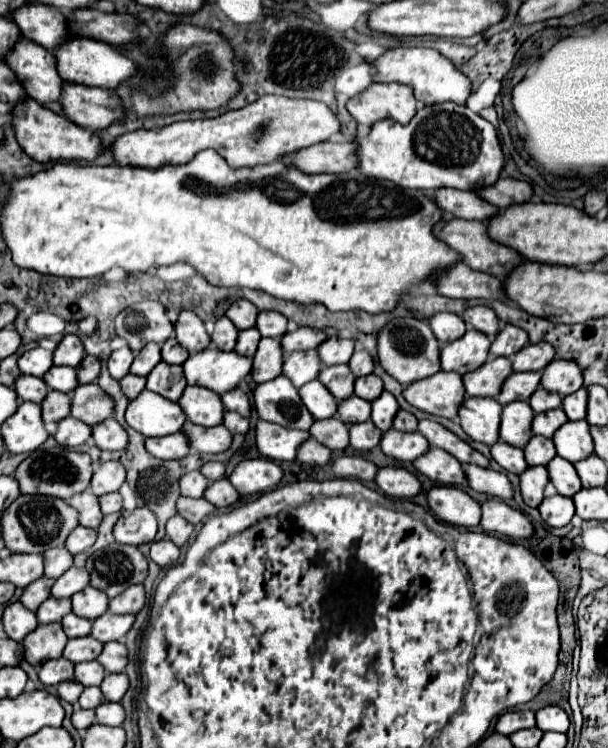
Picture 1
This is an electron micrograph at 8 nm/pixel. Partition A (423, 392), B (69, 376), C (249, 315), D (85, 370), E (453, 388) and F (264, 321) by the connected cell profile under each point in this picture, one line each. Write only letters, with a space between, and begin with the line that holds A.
A E
B
C
D
F

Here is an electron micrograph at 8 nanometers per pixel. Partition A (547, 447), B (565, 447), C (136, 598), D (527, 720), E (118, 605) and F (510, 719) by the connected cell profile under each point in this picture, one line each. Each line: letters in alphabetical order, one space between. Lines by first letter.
A
B
C E
D F

